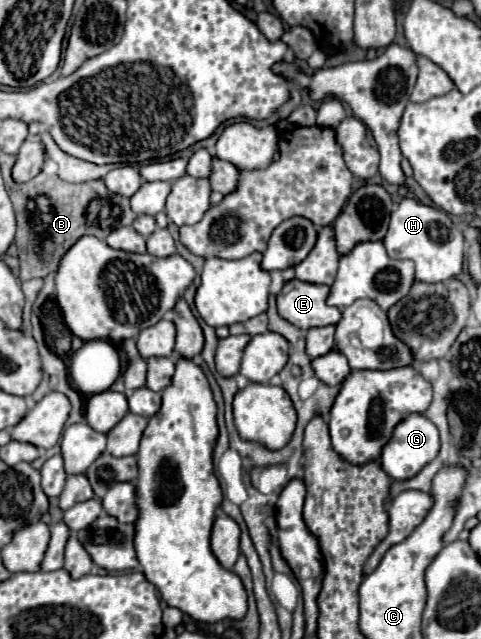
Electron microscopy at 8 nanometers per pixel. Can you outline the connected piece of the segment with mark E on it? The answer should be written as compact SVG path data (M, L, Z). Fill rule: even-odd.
M290 279L276 293L278 313L282 319L290 321L300 329L336 325L342 317L338 307L326 307L330 287L316 283L302 283L300 279Z

